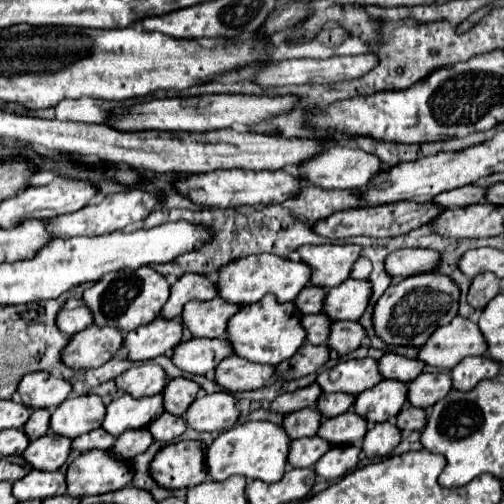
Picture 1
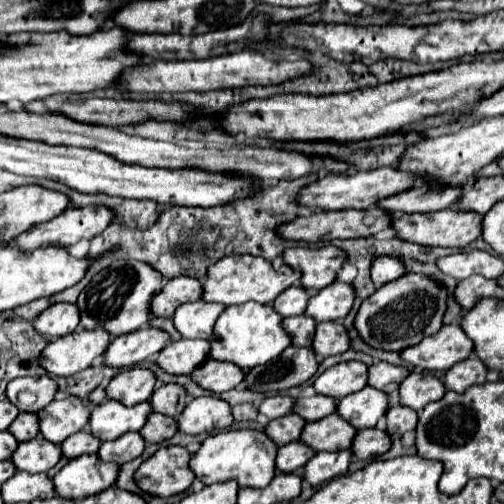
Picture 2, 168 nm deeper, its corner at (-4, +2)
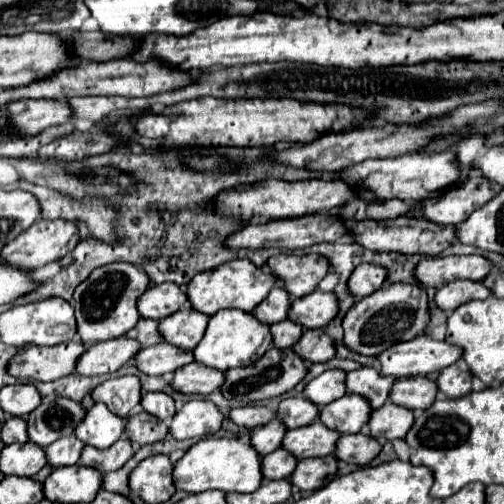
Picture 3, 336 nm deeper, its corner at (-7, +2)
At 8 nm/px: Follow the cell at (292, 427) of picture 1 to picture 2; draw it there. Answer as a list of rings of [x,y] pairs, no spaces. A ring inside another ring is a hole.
[[[288,413],[284,417],[268,421],[268,425],[264,427],[264,433],[270,441],[274,441],[278,447],[282,447],[292,441],[298,441],[302,425],[304,425],[304,419],[296,417],[294,413]]]

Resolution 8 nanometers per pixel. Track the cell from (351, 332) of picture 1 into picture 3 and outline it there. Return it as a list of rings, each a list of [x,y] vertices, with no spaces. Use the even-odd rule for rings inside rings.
[[[307,329],[295,345],[295,353],[311,363],[325,363],[335,357],[335,341],[323,329]]]

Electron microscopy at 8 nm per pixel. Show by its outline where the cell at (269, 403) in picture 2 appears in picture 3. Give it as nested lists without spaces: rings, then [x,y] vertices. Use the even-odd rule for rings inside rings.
[[[243,405],[243,407],[235,407],[229,411],[229,417],[237,423],[237,425],[245,425],[245,427],[257,427],[263,423],[269,423],[275,417],[273,409],[267,409],[265,405]]]

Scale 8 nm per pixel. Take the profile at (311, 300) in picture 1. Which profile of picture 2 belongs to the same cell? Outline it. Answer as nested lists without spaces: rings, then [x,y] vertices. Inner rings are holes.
[[[288,287],[284,289],[272,303],[272,307],[276,309],[276,313],[280,313],[282,317],[292,317],[292,315],[300,315],[304,313],[304,305],[308,303],[310,293],[304,291],[302,287]]]

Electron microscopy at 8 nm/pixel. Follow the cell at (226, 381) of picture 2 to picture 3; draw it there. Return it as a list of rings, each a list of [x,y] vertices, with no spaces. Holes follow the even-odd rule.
[[[195,361],[177,369],[173,379],[173,389],[181,393],[209,395],[211,391],[219,389],[219,385],[223,385],[223,371],[207,369],[207,365],[199,365]]]

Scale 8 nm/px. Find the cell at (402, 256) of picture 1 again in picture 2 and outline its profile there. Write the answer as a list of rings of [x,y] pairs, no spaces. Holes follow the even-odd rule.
[[[376,257],[372,261],[370,277],[376,287],[382,287],[384,283],[388,283],[396,277],[402,277],[402,275],[404,275],[404,271],[400,269],[400,261],[396,261],[394,257]]]

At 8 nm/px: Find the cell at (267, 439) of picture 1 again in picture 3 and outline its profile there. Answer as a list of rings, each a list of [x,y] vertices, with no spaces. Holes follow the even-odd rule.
[[[207,437],[197,441],[181,461],[175,465],[175,487],[185,489],[189,493],[201,493],[209,489],[219,489],[225,493],[239,491],[239,493],[251,493],[259,489],[263,483],[261,475],[261,459],[259,453],[255,453],[253,445],[249,445],[247,439],[239,437]]]

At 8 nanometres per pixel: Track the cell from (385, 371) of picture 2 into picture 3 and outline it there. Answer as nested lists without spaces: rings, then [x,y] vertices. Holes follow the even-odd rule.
[[[361,367],[347,373],[347,393],[359,393],[369,399],[373,409],[379,409],[389,393],[395,377],[383,377],[375,367]]]

